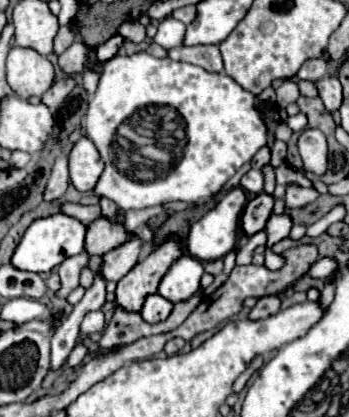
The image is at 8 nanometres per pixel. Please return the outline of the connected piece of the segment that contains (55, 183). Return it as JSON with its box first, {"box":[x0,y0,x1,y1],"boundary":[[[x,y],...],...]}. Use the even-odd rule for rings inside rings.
{"box":[43,156,69,200],"boundary":[[[59,156],[55,160],[55,166],[53,166],[53,172],[51,172],[51,178],[47,182],[47,188],[45,188],[45,194],[43,198],[45,200],[57,200],[63,196],[63,192],[67,190],[69,186],[69,166],[67,166],[67,156]]]}

